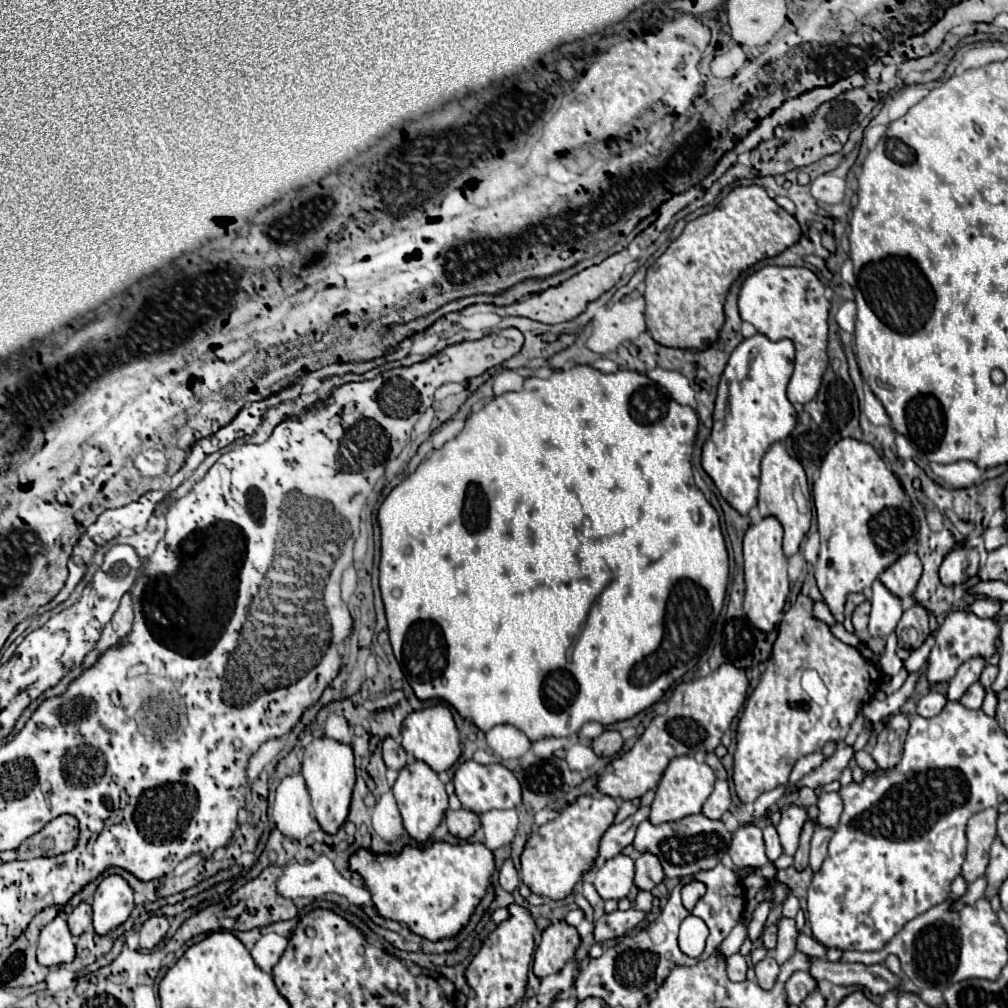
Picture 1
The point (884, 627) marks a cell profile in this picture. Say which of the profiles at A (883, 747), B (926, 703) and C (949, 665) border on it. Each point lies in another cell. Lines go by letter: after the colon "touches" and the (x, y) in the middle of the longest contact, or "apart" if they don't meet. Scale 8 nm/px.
A: apart
B: apart
C: apart

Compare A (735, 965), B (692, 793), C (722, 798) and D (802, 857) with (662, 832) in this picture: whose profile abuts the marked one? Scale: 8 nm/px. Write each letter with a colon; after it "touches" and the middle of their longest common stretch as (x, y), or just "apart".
A: apart
B: touches (674, 820)
C: touches (710, 817)
D: apart

